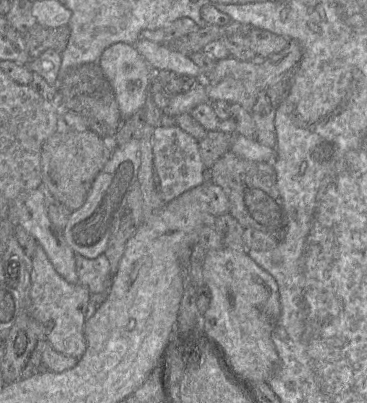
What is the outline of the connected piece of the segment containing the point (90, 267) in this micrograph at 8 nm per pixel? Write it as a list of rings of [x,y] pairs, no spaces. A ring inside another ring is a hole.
[[[75,254],[75,259],[79,283],[88,288],[91,293],[86,313],[87,321],[108,297],[112,281],[110,263],[105,254],[95,259]]]

